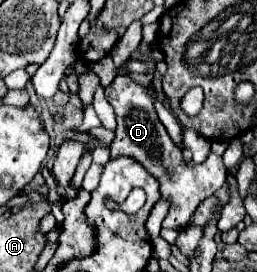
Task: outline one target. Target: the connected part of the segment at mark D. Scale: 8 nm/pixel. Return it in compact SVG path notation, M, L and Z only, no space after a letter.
M126 72L118 74L116 80L106 88L106 98L110 100L112 108L116 110L116 144L110 146L110 156L128 156L136 158L156 180L160 182L160 196L170 200L170 210L162 222L164 228L184 228L198 204L206 198L210 198L222 184L226 176L224 162L220 156L210 154L206 162L194 164L194 162L184 162L182 152L174 142L170 140L166 128L156 116L154 102L150 98L150 86L142 86L134 82Z

